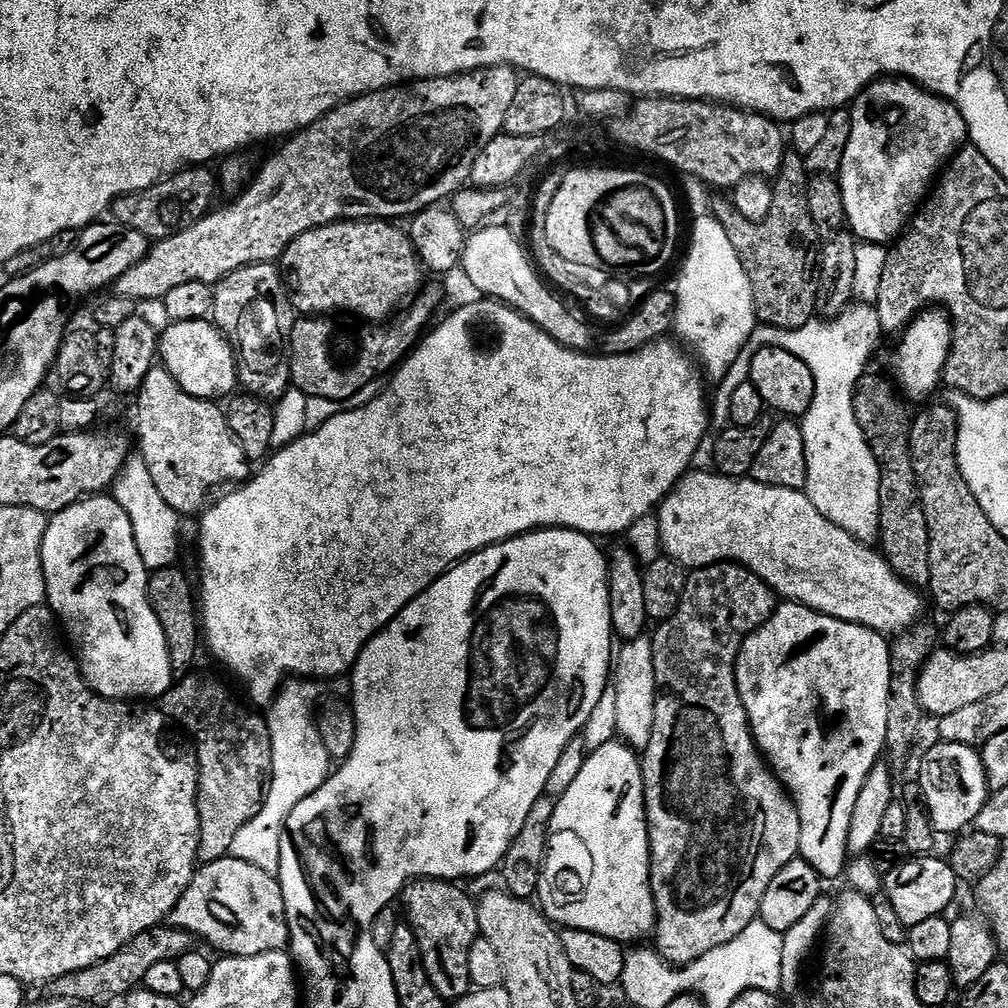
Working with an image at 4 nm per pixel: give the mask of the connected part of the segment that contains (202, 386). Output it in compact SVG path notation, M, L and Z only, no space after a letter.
M211 319L172 322L167 326L158 336L158 360L186 394L215 401L220 398L216 396L227 398L237 391L236 354Z

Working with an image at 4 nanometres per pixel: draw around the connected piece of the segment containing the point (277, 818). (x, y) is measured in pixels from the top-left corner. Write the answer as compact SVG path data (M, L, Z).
M308 678L285 679L267 709L266 719L272 739L272 778L266 785L262 810L238 830L230 853L242 862L250 862L250 866L258 866L258 870L273 874L282 868L282 845L286 839L288 816L302 798L314 794L330 775L330 757L319 734L314 710L312 712L312 703L319 698L320 692L312 688L312 684Z

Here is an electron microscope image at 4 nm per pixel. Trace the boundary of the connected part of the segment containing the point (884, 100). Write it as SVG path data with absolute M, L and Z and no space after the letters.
M881 75L869 88L859 92L850 105L850 111L850 142L846 142L846 158L842 158L838 173L844 219L857 241L888 246L907 229L930 189L937 183L941 169L965 147L968 127L956 105L902 76Z

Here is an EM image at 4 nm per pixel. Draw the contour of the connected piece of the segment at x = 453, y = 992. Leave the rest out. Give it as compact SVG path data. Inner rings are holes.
M422 879L412 881L402 893L406 923L418 938L424 969L445 1002L461 1000L472 988L470 946L480 936L476 900L460 887L456 882Z

